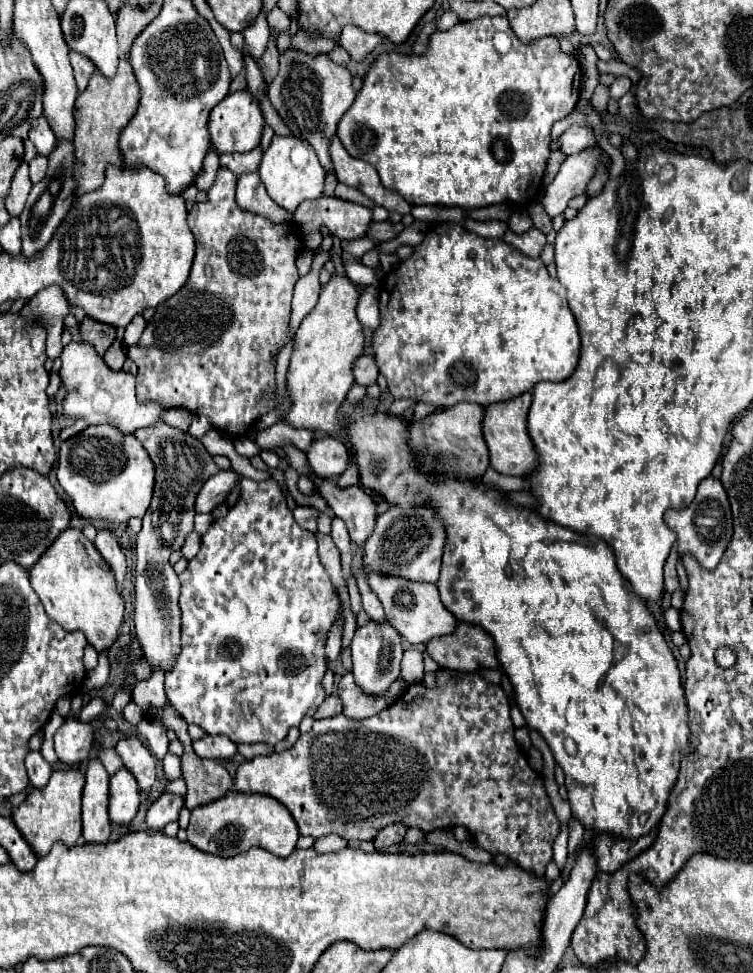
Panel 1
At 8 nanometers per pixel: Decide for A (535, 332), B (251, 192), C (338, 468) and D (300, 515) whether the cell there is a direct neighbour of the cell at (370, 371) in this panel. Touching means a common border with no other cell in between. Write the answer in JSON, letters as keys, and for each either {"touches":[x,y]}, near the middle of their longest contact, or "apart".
{"A":{"touches":[375,361]},"B":"apart","C":"apart","D":"apart"}

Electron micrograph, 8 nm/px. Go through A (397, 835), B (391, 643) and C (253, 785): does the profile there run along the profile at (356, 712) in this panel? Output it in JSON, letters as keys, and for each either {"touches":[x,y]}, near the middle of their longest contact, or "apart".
{"A":"apart","B":{"touches":[370,694]},"C":{"touches":[366,717]}}

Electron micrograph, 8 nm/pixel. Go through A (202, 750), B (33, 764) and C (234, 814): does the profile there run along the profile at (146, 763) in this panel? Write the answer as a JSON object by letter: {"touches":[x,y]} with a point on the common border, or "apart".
{"A":"apart","B":"apart","C":"apart"}

